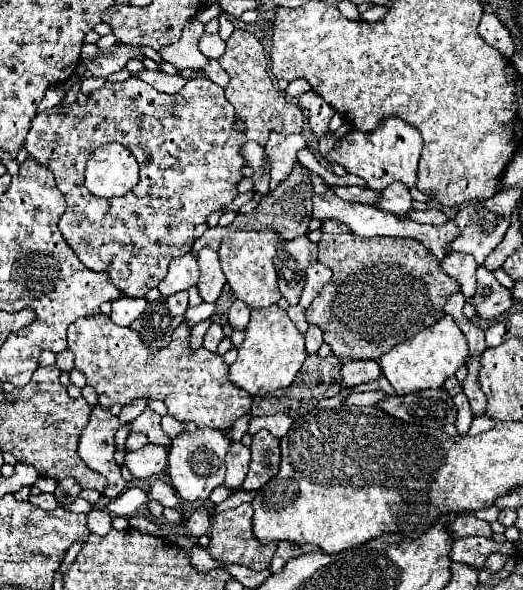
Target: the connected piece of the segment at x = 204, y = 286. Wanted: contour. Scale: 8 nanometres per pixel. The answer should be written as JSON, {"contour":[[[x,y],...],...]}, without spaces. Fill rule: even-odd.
{"contour":[[[202,248],[198,252],[198,264],[200,264],[200,282],[198,282],[200,296],[204,302],[216,302],[226,282],[218,262],[218,254],[210,248]]]}

